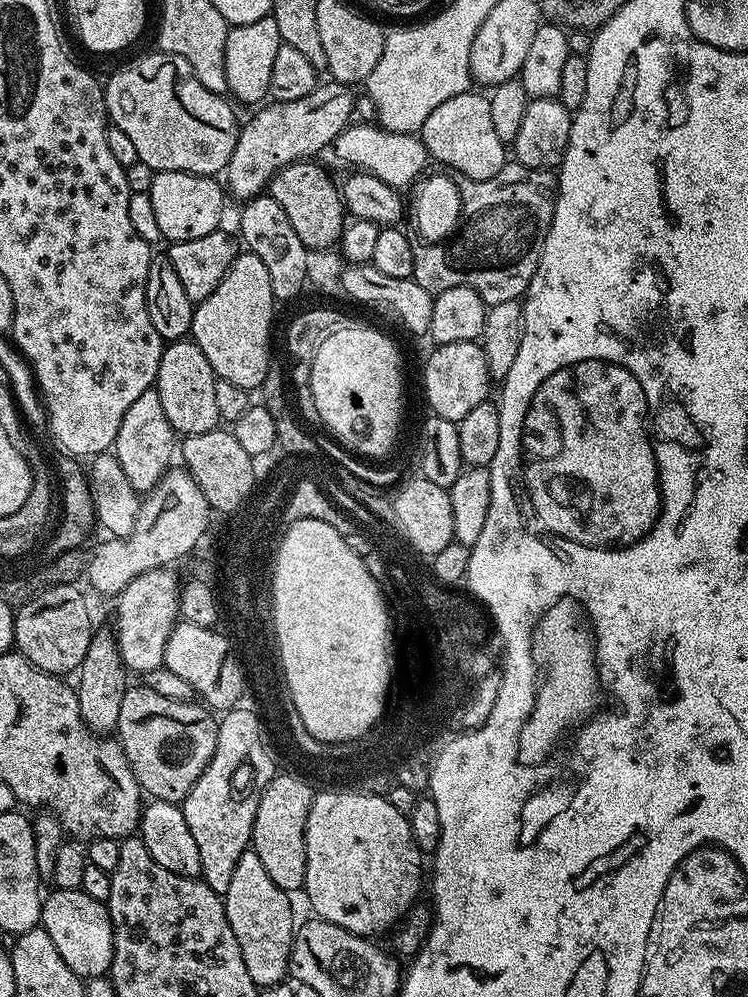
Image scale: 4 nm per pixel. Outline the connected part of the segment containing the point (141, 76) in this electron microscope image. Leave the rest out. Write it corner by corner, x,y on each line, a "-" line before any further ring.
153,50
130,61
121,72
114,73
108,84
106,80
103,90
109,121
130,138
137,160
146,162
153,172
189,172
195,176
215,177
227,169
240,137
241,125
236,124
233,105
221,93
206,90
206,86
192,75
192,67
186,58

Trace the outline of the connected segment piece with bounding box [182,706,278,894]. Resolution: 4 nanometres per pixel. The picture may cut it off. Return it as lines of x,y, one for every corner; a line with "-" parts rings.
237,706
219,717
216,729
218,742
212,761
182,801
186,826
190,826
190,834
194,834
194,843
198,846
200,876
210,890
221,894
230,890
230,878
234,878
238,858
249,851
254,814
258,810
262,790
266,790
278,772
264,745
261,717
244,707

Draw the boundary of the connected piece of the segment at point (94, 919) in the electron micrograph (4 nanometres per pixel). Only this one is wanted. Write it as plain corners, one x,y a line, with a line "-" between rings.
56,888
52,893
43,897
40,906
40,924
46,934
50,934
50,942
54,942
54,950
62,954
62,962
74,970
85,981
93,980
99,976
108,976
112,970
114,958
114,930
110,922
108,905
105,901
90,898
81,888

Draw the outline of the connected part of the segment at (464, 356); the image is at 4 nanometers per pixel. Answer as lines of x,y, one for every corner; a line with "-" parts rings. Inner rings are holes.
450,342
431,349
432,357
424,364
424,396
431,411
447,420
460,421
474,406
489,399
488,387
494,384
488,372
483,347
476,342

